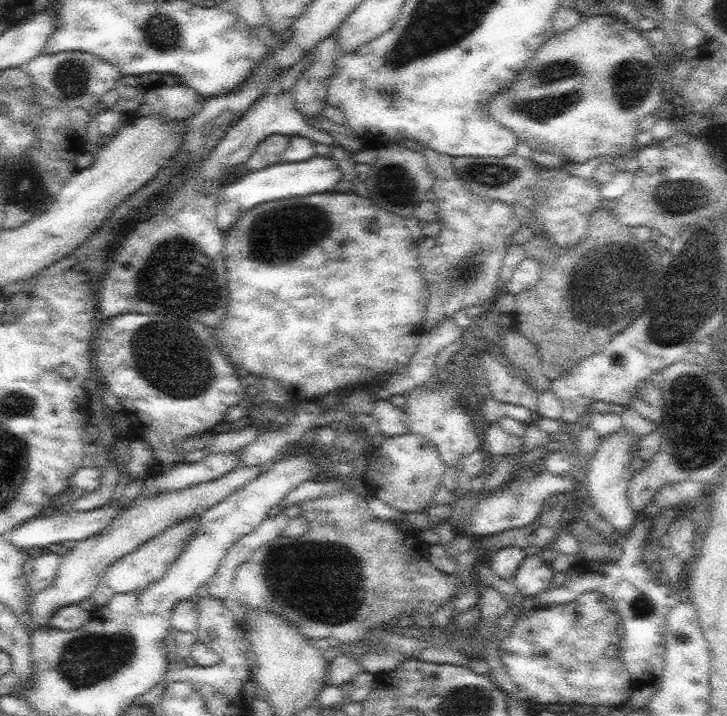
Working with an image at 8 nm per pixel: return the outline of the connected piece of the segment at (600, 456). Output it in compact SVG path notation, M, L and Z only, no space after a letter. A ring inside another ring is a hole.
M624 427L609 434L601 441L597 454L591 457L588 469L582 476L583 487L588 491L592 508L624 537L629 536L637 520L637 513L632 510L628 498L628 486L636 474L631 466L638 445L639 440L635 439L635 434Z

